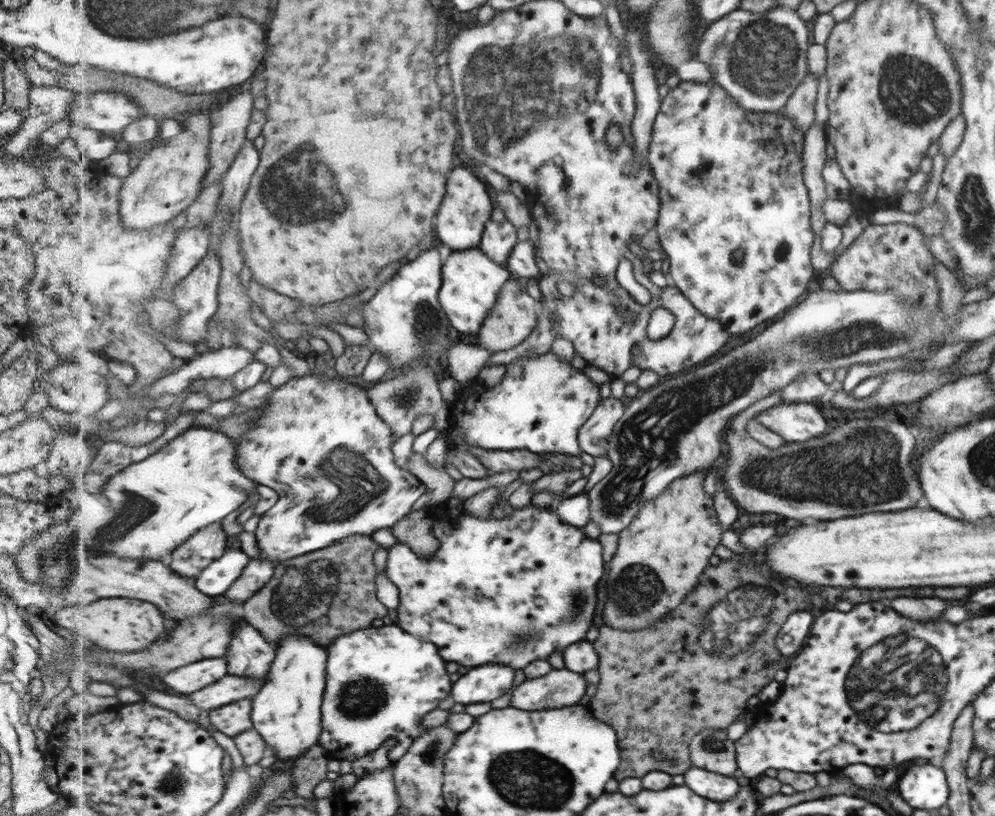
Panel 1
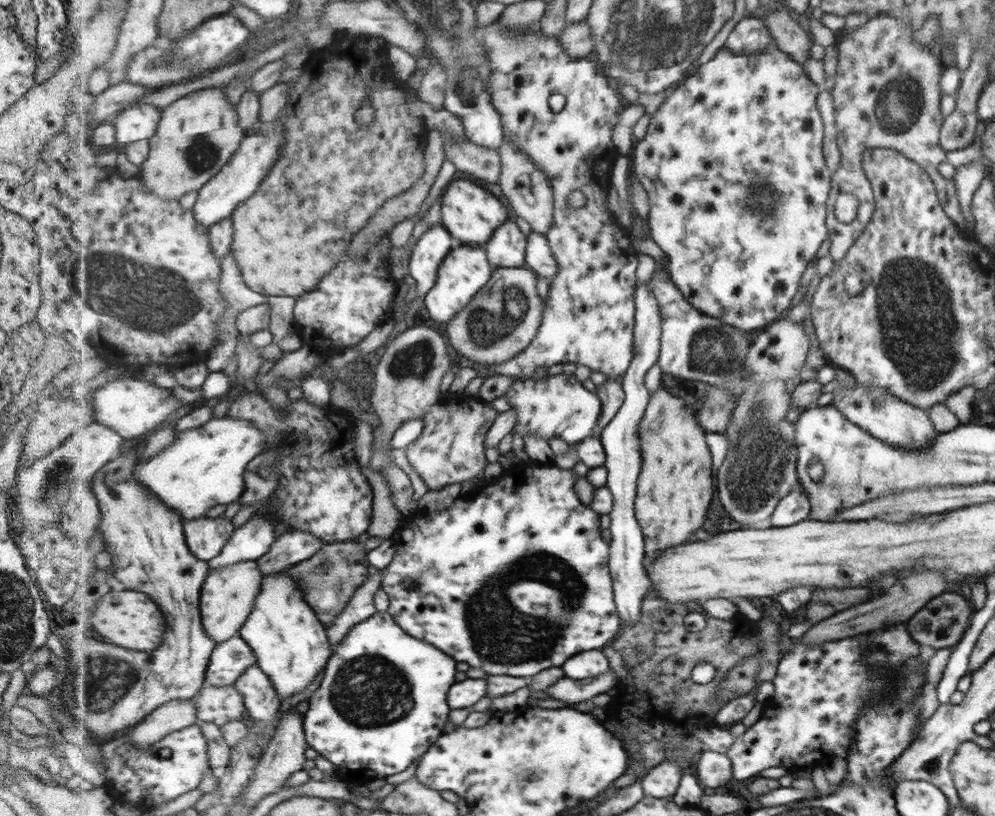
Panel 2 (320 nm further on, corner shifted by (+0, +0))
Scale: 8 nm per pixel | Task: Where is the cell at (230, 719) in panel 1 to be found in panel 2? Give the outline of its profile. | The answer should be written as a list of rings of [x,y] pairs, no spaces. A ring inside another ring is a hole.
[[[207,685],[196,699],[199,721],[219,726],[227,722],[247,719],[244,696],[235,685]]]

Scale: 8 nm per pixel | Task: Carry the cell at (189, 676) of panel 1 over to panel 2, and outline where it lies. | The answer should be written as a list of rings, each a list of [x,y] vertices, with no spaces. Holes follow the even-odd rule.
[[[241,636],[218,643],[208,666],[205,686],[234,685],[257,659],[252,646]]]

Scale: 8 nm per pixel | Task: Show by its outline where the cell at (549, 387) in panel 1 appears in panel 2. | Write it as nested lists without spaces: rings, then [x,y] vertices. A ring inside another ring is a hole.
[[[559,374],[542,376],[538,380],[530,377],[517,379],[507,392],[510,409],[518,414],[518,420],[512,434],[533,433],[541,435],[546,441],[561,438],[569,446],[575,446],[595,434],[604,409],[600,396],[585,386],[574,375]]]

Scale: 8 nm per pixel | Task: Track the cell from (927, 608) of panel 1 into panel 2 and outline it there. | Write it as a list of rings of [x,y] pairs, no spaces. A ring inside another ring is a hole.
[[[945,592],[932,598],[923,605],[915,614],[906,621],[908,633],[918,644],[927,644],[931,648],[945,648],[956,645],[964,635],[969,622],[969,614],[973,607],[964,595],[957,596],[957,593]]]

